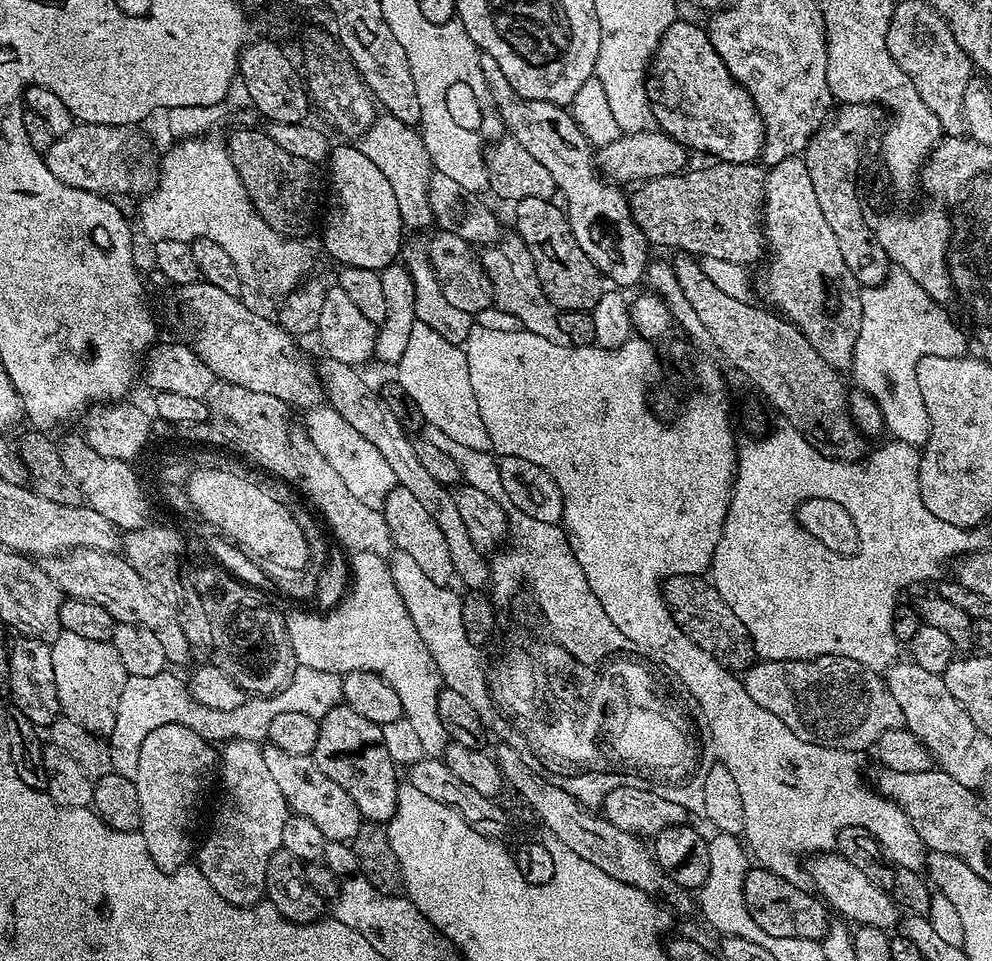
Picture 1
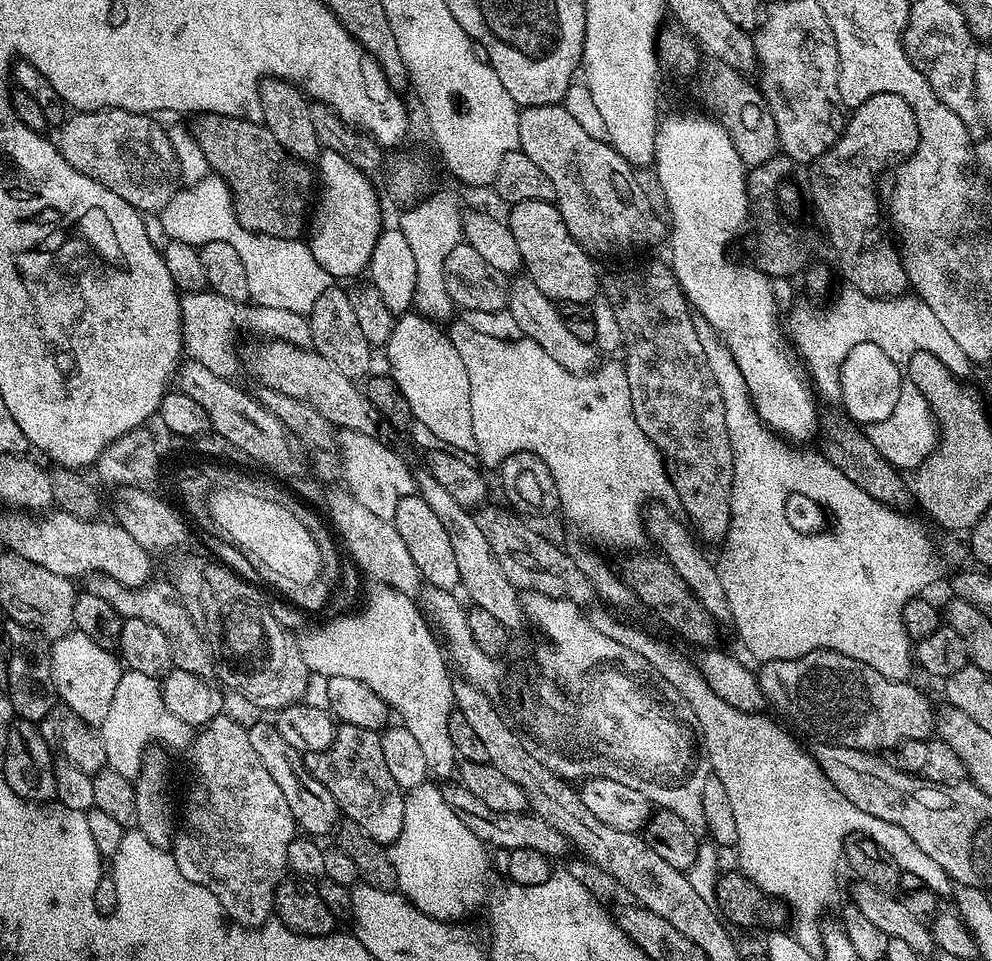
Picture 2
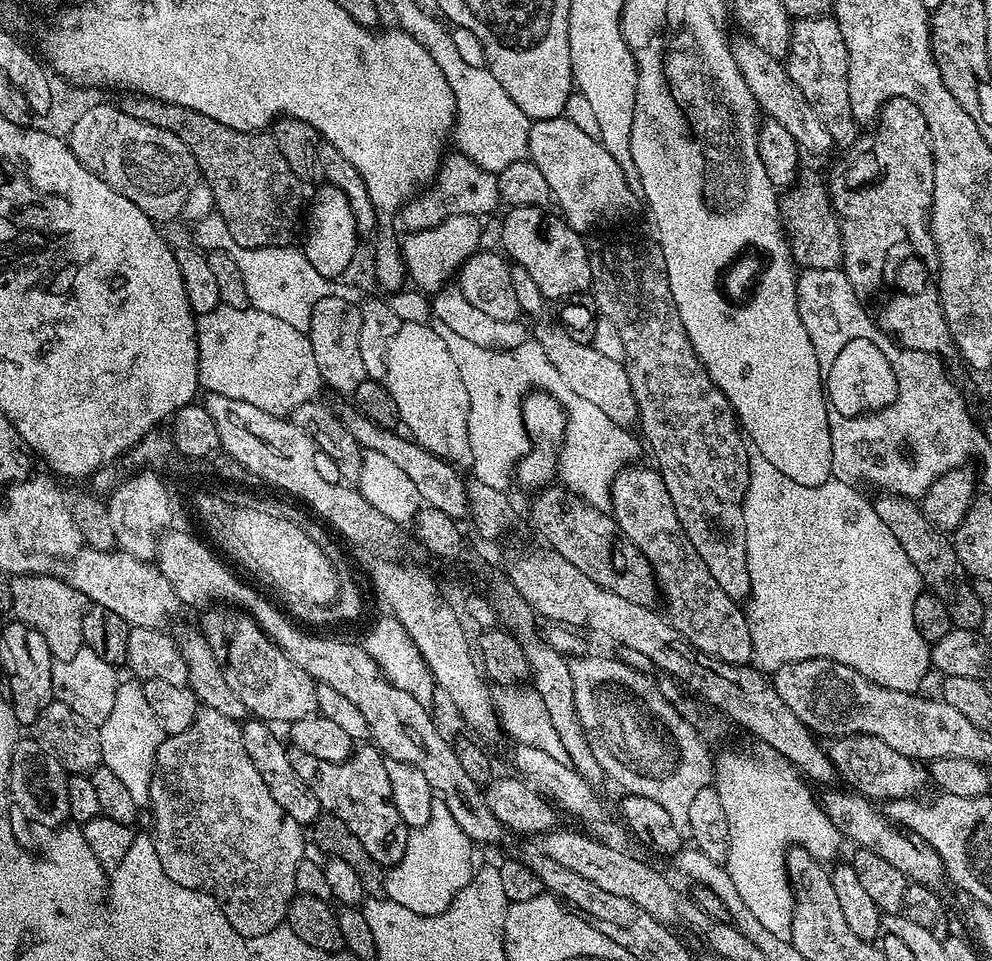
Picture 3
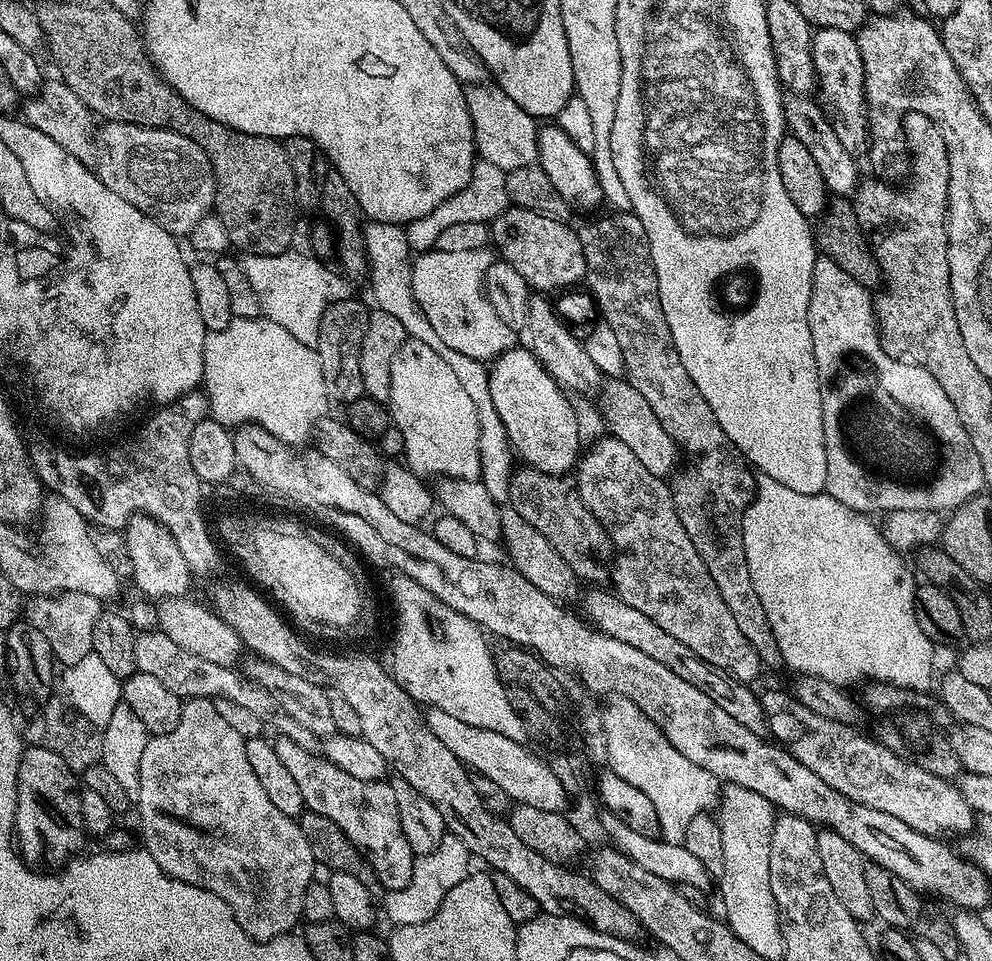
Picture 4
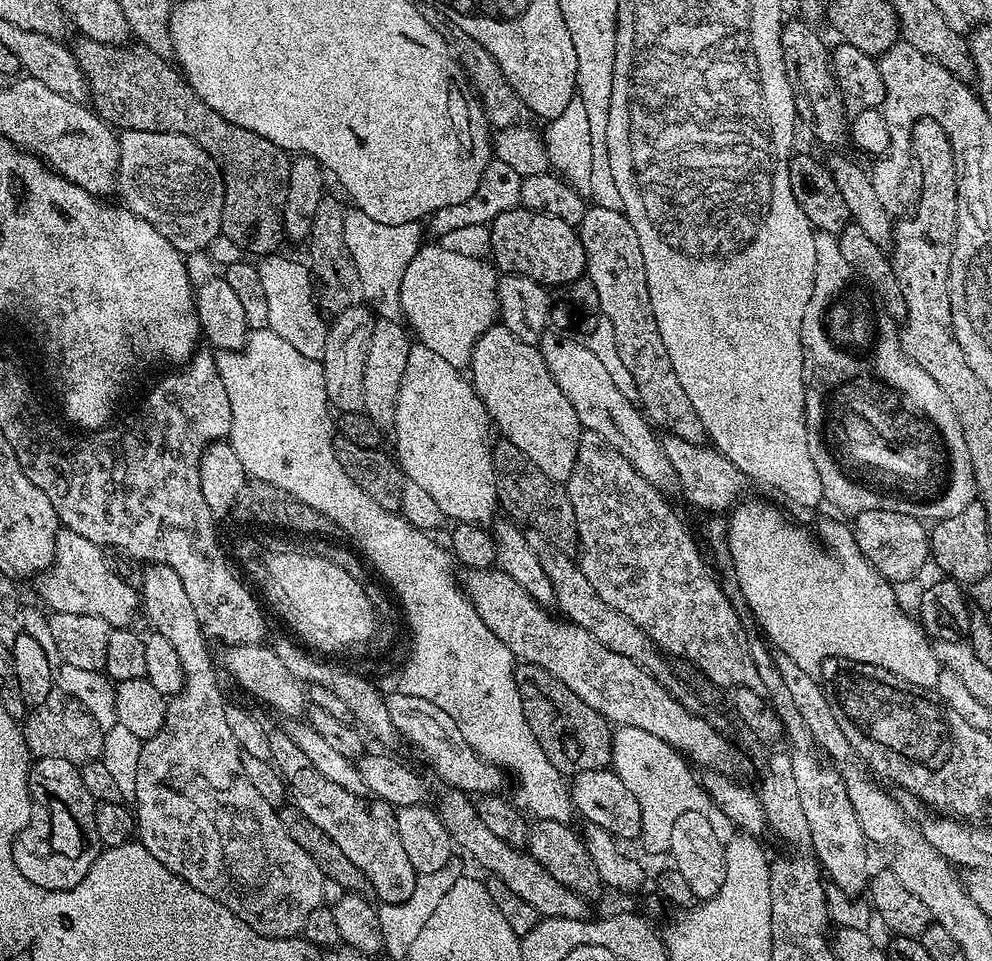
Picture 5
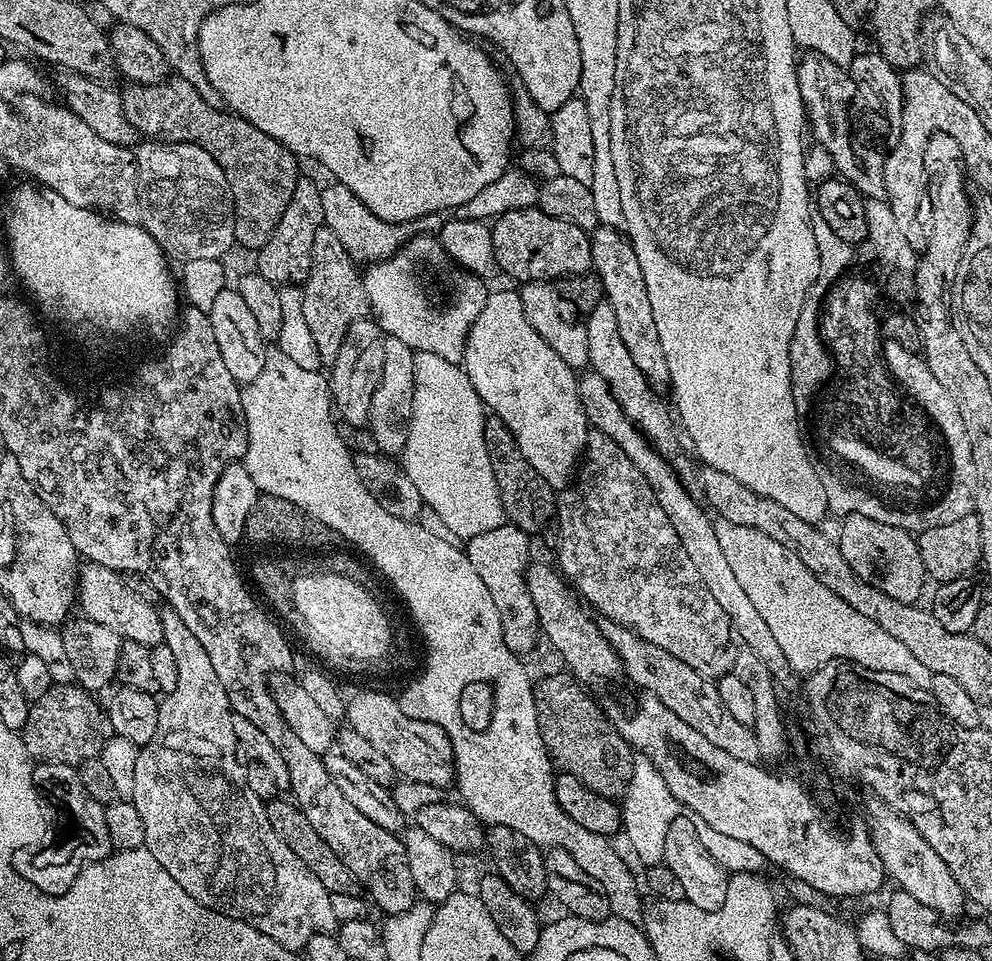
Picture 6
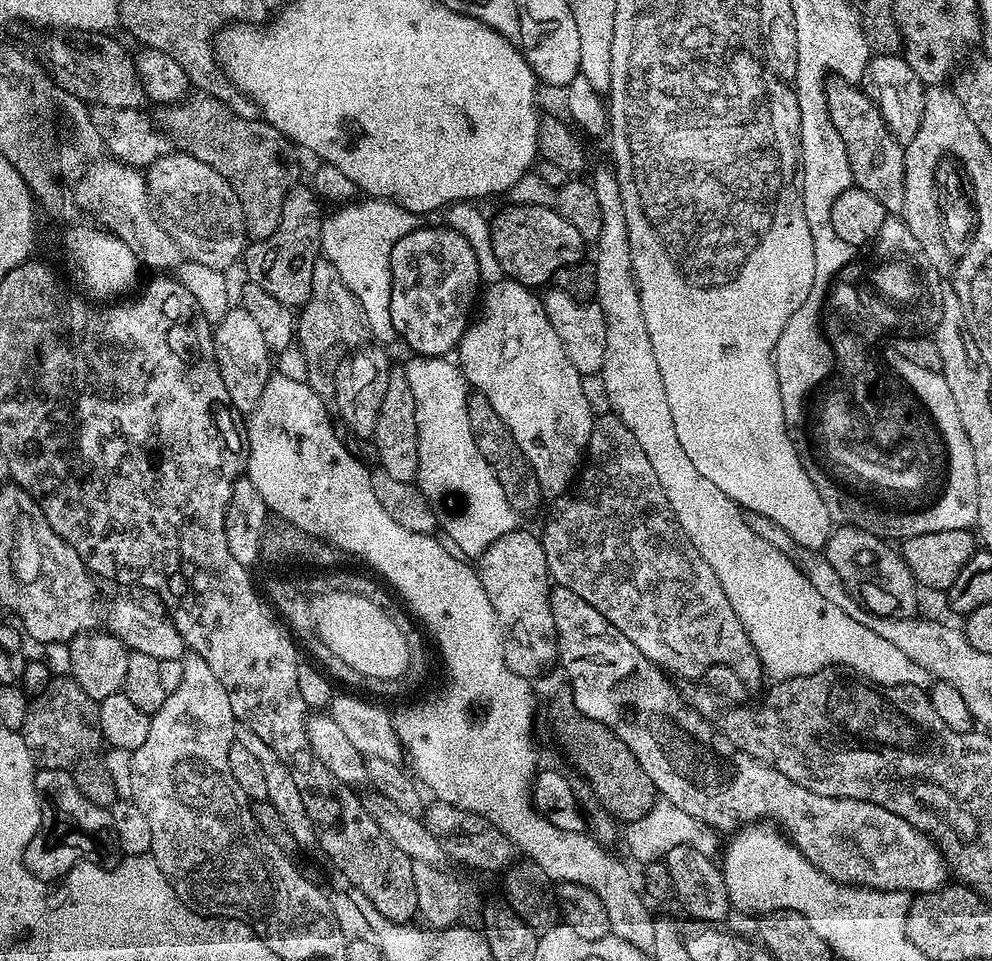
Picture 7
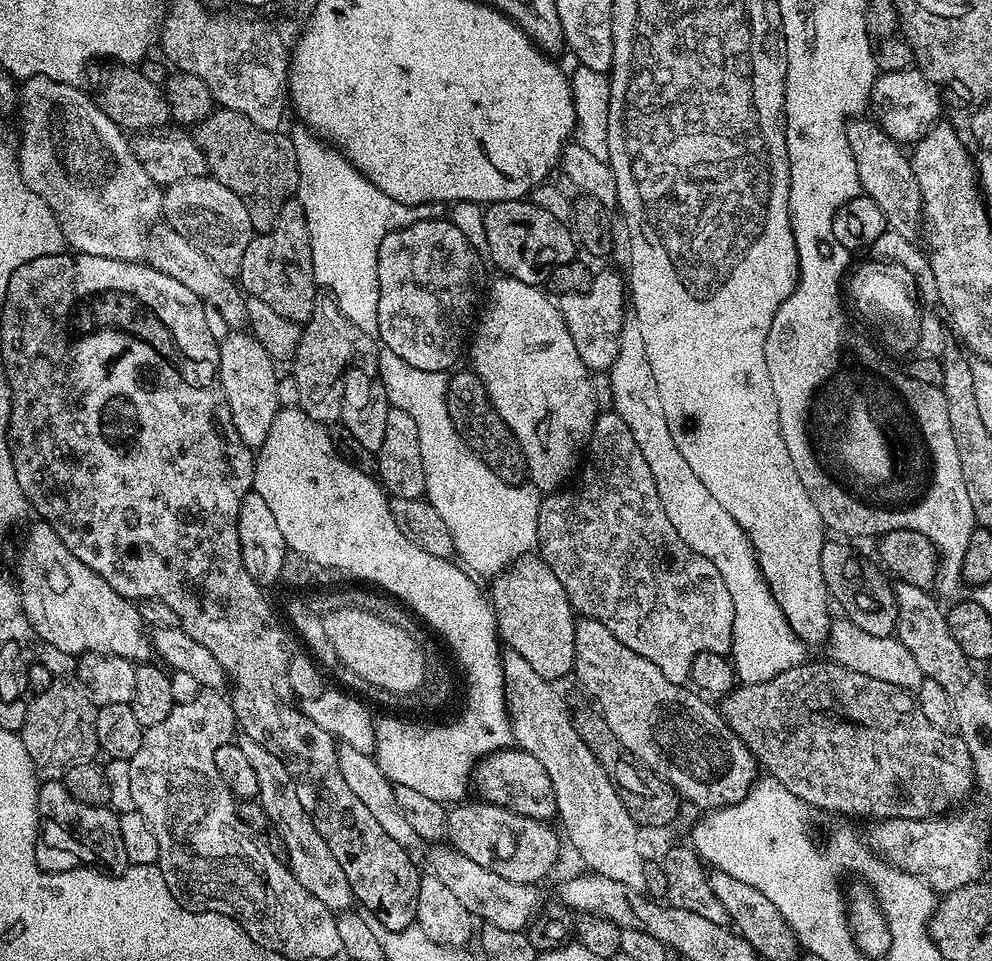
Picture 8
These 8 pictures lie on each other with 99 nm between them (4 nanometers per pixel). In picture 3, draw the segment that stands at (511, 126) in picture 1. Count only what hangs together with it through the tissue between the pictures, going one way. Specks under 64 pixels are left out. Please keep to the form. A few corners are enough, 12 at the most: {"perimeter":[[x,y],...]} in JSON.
{"perimeter":[[565,115],[529,126],[531,160],[581,234],[628,212],[625,169]]}

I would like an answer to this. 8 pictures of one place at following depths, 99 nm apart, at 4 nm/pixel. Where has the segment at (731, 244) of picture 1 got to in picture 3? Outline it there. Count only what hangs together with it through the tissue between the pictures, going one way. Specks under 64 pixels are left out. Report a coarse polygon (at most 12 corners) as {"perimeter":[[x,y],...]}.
{"perimeter":[[807,166],[780,196],[797,269],[840,268],[828,185]]}

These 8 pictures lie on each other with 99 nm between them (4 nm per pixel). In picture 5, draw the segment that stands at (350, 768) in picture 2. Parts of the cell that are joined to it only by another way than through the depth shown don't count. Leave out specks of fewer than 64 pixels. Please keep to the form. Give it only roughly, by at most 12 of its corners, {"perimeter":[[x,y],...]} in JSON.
{"perimeter":[[283,727],[271,763],[291,803],[370,878],[406,901],[417,872],[390,804],[322,778]]}

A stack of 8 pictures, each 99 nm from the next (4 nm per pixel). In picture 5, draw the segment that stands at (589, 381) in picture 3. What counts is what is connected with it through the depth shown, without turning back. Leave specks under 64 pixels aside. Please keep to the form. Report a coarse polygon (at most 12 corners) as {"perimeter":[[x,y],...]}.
{"perimeter":[[681,436],[659,439],[690,503],[724,514],[748,476],[721,452]]}

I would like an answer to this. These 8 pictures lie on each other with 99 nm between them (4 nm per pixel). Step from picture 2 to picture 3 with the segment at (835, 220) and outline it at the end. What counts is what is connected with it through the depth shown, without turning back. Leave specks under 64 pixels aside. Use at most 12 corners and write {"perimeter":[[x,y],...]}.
{"perimeter":[[887,100],[826,176],[842,271],[901,348],[948,358],[922,110]]}

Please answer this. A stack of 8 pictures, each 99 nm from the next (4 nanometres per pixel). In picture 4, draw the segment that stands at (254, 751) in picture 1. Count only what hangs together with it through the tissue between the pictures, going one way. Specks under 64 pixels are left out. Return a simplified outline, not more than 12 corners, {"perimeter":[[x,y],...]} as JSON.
{"perimeter":[[216,700],[142,753],[140,832],[253,942],[318,871]]}

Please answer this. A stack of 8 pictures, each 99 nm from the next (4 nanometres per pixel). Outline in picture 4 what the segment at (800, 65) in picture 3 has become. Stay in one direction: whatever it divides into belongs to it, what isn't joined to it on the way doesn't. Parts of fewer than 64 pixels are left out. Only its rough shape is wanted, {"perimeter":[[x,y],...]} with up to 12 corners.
{"perimeter":[[815,29],[818,100],[846,154],[870,148],[855,35]]}

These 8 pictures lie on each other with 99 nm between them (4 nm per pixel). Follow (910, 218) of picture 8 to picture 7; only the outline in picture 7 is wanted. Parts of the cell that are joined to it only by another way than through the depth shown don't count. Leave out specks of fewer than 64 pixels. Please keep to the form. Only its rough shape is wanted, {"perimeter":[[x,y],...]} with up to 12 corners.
{"perimeter":[[855,83],[824,98],[853,185],[885,213],[904,197],[904,148]]}

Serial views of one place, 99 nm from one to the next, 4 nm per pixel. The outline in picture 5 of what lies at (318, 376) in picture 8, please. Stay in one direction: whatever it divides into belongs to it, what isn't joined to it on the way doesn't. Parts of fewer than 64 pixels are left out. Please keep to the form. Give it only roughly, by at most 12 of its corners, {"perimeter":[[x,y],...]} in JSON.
{"perimeter":[[318,202],[306,241],[328,314],[364,299],[346,246],[345,206]]}

